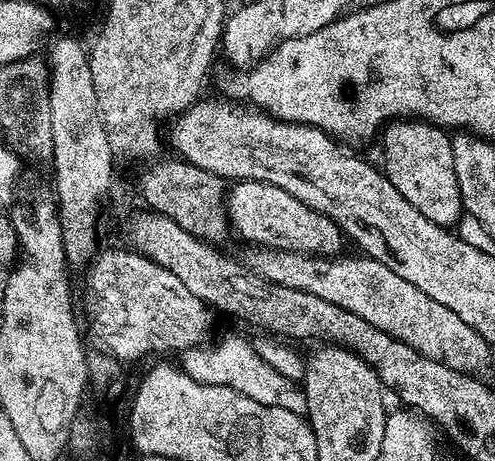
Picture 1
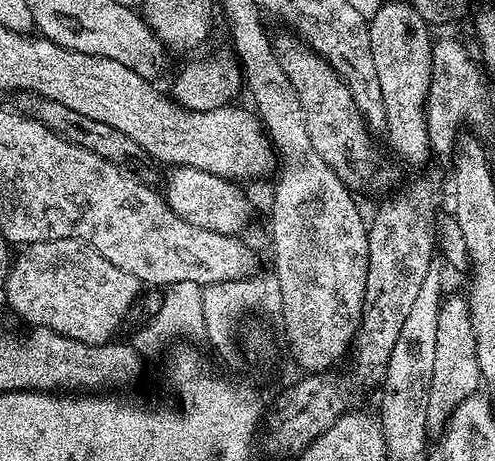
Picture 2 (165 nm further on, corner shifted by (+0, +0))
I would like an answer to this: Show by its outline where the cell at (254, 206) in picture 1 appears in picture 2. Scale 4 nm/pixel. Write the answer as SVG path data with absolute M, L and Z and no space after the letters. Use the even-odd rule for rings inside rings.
M173 167L169 172L172 173L168 176L168 185L162 188L162 195L178 218L190 222L190 226L214 230L214 234L234 236L243 233L248 224L248 196L240 190L239 183L218 174L206 174L206 170Z

